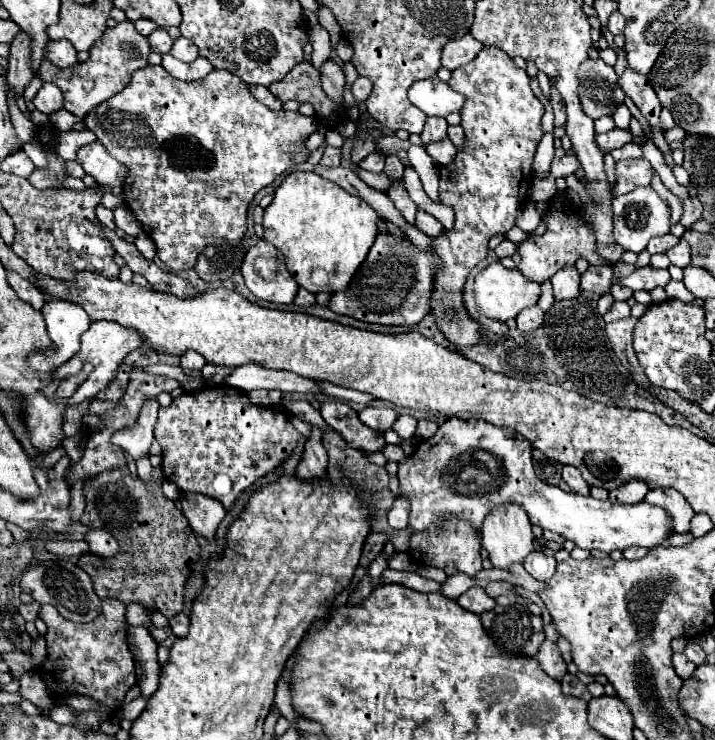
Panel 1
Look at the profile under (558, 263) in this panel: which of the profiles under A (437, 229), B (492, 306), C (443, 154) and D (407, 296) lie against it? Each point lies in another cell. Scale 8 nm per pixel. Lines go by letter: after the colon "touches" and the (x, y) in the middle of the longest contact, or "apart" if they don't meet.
A: apart
B: touches (526, 276)
C: apart
D: apart

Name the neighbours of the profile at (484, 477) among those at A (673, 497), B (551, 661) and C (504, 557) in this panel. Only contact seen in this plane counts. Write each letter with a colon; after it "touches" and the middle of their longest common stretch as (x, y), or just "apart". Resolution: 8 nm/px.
A: touches (664, 510)
B: apart
C: touches (507, 504)

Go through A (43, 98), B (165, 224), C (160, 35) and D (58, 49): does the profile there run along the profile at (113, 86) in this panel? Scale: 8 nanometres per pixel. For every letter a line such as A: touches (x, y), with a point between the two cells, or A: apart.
A: touches (58, 88)
B: touches (119, 92)
C: touches (149, 44)
D: touches (59, 66)

